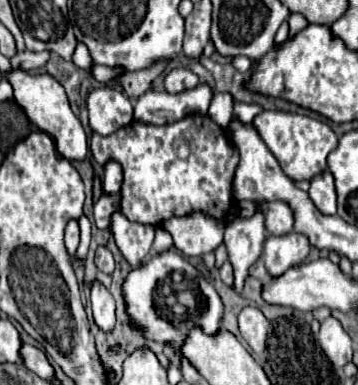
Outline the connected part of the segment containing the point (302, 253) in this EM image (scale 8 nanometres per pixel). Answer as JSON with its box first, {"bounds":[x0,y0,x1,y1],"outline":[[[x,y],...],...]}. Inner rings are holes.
{"bounds":[263,233,309,277],"outline":[[[289,233],[283,237],[269,235],[263,249],[263,263],[271,277],[281,277],[287,269],[301,265],[309,255],[309,241],[305,235]]]}

